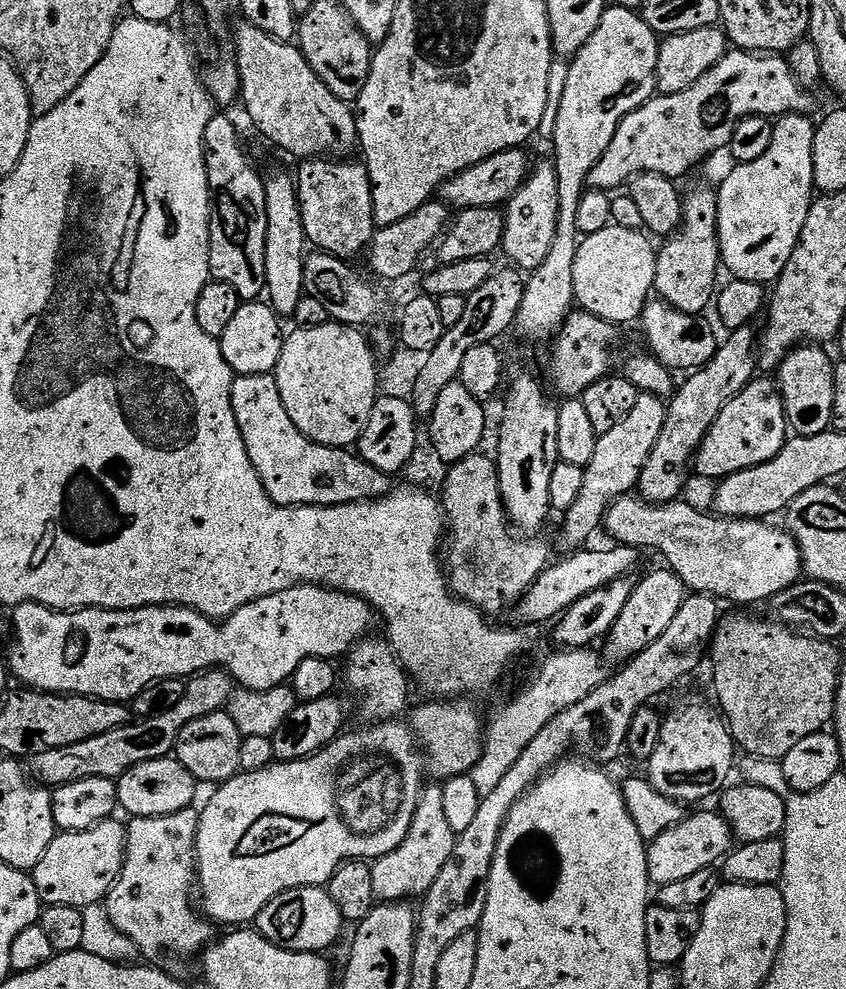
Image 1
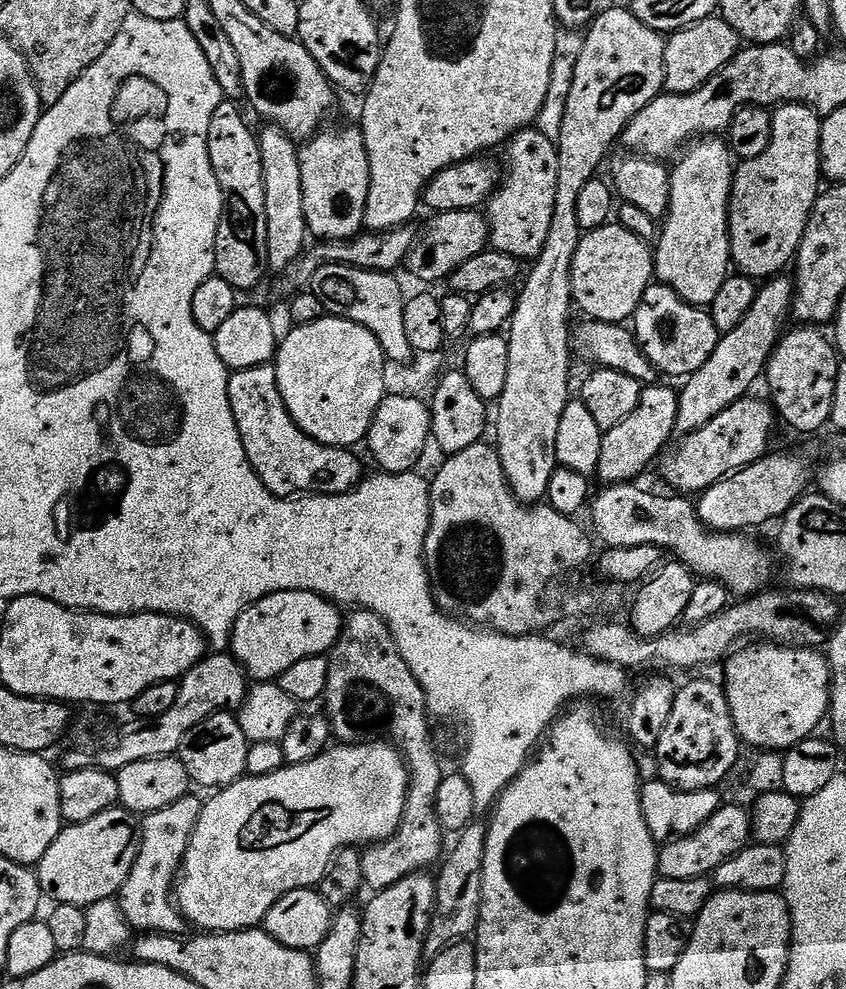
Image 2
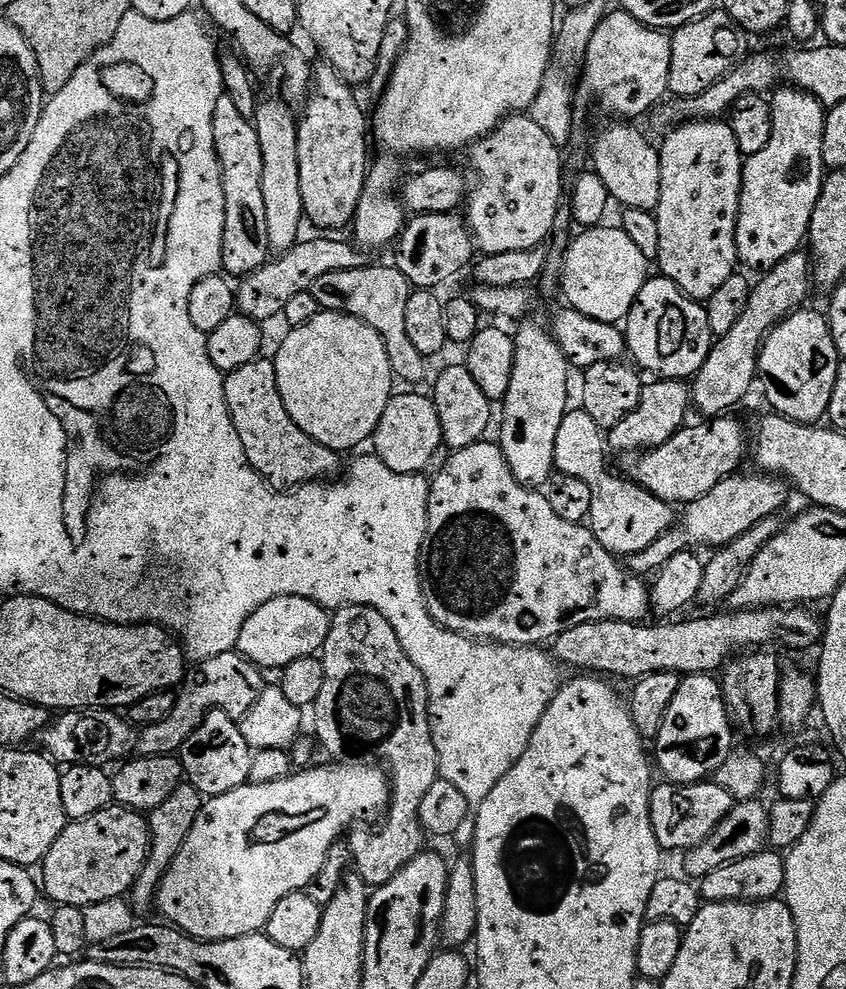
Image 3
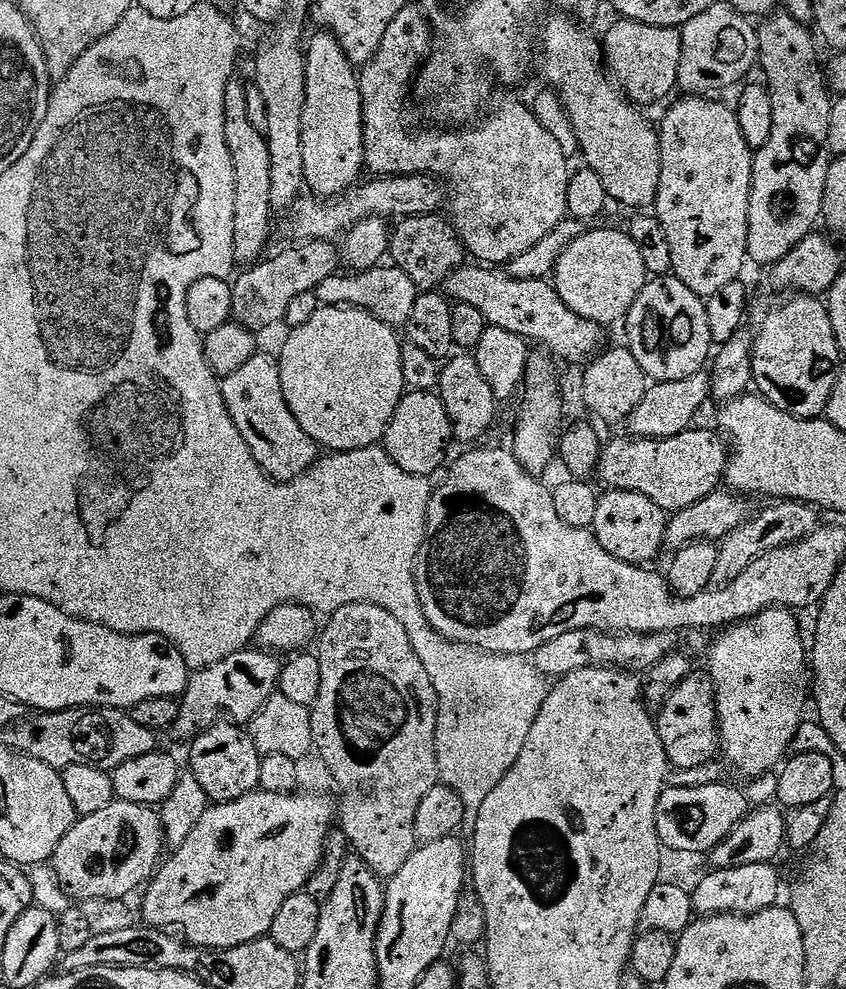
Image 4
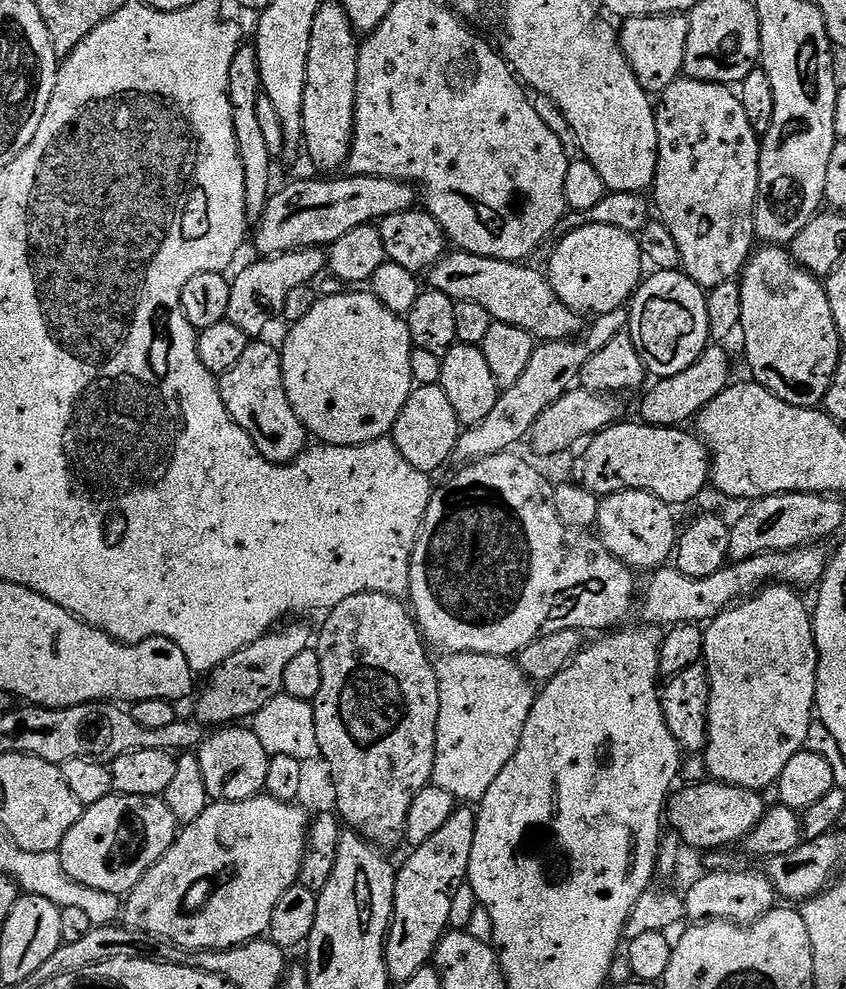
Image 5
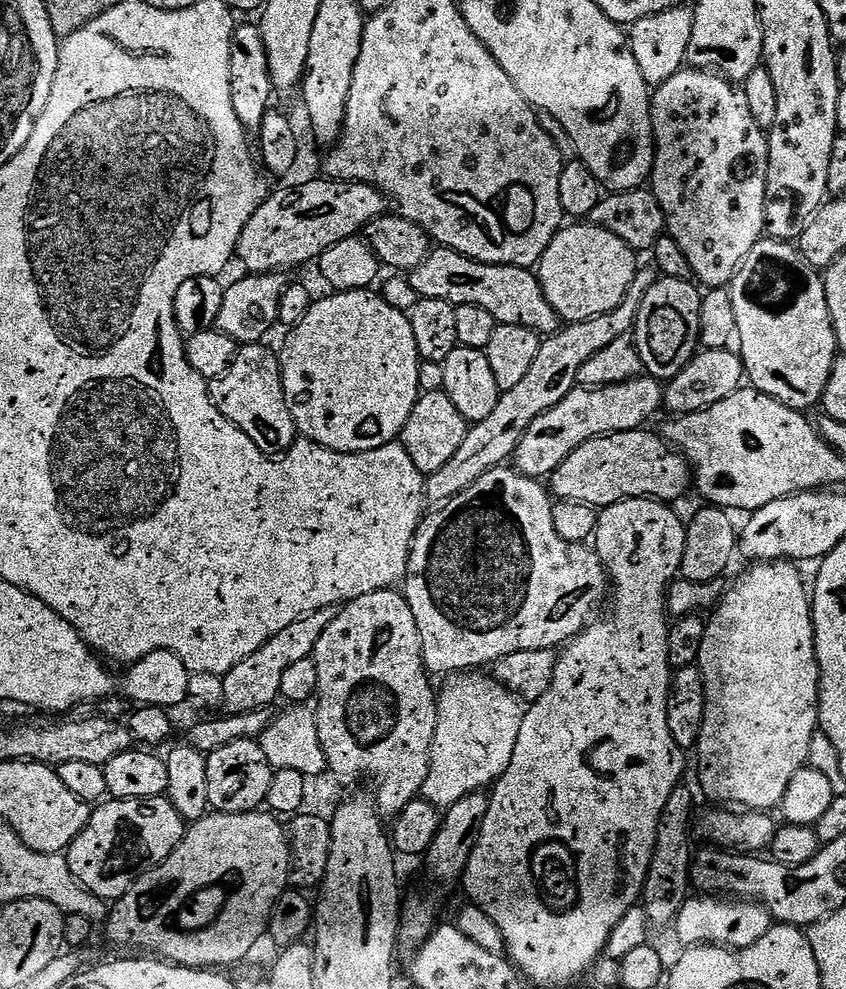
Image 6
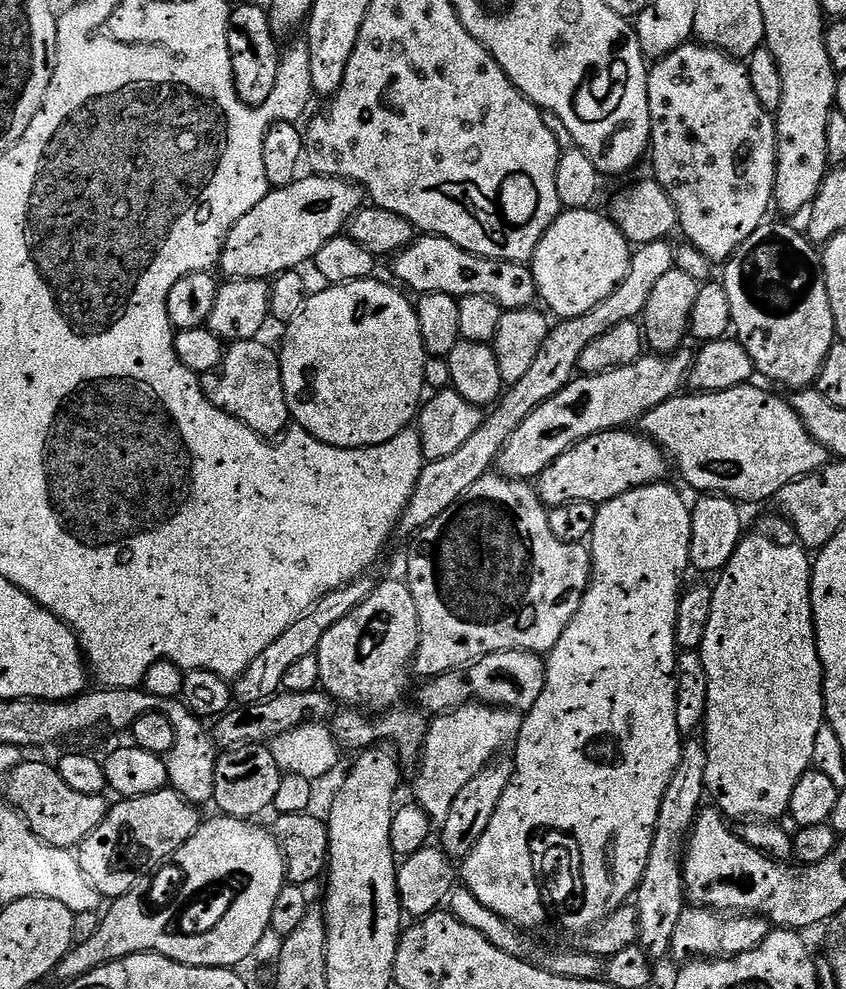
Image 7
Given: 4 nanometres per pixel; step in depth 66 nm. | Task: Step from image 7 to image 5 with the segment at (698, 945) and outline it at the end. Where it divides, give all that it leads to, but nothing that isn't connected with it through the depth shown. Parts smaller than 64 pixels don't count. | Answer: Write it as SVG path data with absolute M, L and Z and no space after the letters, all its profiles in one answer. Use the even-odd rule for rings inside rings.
M708 872L683 893L684 911L692 922L725 920L729 924L747 926L777 907L778 893L771 879L760 872Z

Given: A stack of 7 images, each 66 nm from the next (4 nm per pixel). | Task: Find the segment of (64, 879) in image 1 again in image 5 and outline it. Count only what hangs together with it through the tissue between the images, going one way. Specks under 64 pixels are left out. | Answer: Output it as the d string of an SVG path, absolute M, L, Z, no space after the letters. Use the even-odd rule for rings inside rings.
M113 794L102 798L102 802L96 802L81 811L78 822L74 822L74 826L70 826L70 834L66 834L66 838L62 838L60 843L58 853L60 865L71 883L80 884L95 892L105 892L124 898L164 857L166 850L170 850L177 835L178 825L172 818L172 811L168 809L167 803L161 797Z

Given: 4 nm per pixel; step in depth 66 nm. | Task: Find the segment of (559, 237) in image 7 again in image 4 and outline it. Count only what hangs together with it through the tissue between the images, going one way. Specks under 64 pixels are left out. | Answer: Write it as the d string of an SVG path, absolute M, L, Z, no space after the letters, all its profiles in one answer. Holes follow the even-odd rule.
M593 227L578 237L562 254L554 271L554 287L562 302L566 302L574 314L582 314L582 318L605 326L627 317L648 279L638 246L634 246L627 231L620 229L619 232L616 228Z

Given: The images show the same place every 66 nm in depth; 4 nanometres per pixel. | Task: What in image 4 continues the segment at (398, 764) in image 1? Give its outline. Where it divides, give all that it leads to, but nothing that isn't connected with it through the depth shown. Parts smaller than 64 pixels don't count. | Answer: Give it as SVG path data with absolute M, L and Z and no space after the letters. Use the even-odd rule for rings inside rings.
M257 790L237 800L231 800L225 804L213 803L208 807L206 814L202 814L198 826L194 826L194 830L186 838L186 842L182 842L182 846L171 853L172 857L169 860L167 857L157 867L143 893L143 895L145 894L143 923L149 928L171 930L187 940L188 943L196 945L197 948L233 948L234 946L242 946L246 942L265 939L271 933L274 917L278 914L279 908L282 907L282 902L286 902L286 898L301 891L312 877L312 871L320 865L320 860L324 857L324 841L327 840L328 833L334 824L333 801L331 804L324 796L300 795L283 796L282 794L270 794Z

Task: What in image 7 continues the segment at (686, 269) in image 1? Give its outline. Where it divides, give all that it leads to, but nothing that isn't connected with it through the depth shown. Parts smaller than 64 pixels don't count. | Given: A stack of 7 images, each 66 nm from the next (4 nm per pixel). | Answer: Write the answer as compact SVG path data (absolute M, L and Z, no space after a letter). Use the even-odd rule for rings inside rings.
M692 42L649 71L648 101L652 119L650 160L652 156L656 163L654 178L674 202L679 231L684 231L683 239L706 254L713 265L723 265L753 239L751 236L763 226L768 216L768 207L773 207L776 191L775 123L766 118L764 108L758 102L754 86L750 86L747 67L722 52Z

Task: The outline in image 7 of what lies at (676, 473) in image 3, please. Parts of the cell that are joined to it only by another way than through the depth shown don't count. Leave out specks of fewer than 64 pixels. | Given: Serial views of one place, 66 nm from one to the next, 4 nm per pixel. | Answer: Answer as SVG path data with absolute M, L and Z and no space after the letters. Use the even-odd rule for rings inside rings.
M636 430L595 432L590 438L566 450L535 481L540 500L548 508L573 504L581 500L587 504L602 505L618 498L632 488L659 484L670 472L664 449Z

